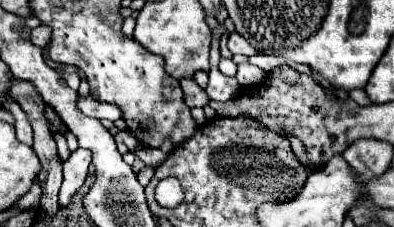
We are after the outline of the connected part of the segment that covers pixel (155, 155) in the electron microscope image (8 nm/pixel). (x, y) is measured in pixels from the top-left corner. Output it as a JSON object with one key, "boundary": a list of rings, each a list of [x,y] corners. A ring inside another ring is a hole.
{"boundary":[[[139,147],[131,151],[140,158],[145,165],[157,168],[167,158],[167,154],[157,148]]]}

